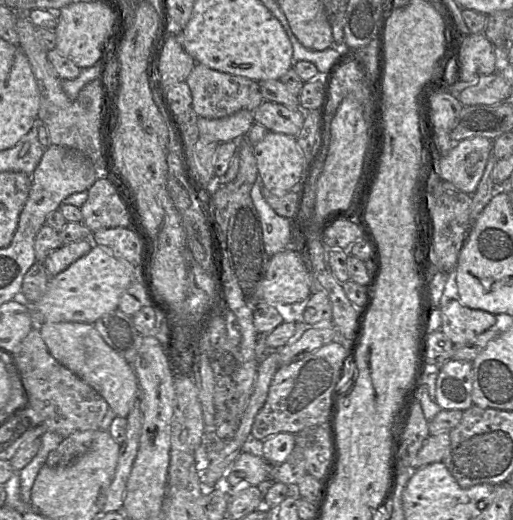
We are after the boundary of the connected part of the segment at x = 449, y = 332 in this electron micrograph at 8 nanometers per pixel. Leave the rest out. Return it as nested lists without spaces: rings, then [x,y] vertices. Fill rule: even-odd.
[[[446,298],[444,304],[435,308],[439,308],[440,330],[455,346],[465,345],[496,324],[495,315],[468,308],[457,298]]]

